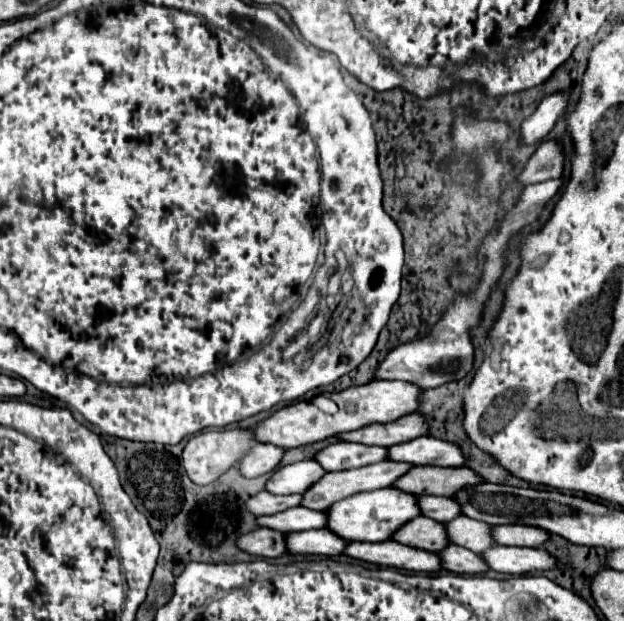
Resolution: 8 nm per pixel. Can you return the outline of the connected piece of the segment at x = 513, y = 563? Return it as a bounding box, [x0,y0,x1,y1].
[483,546,559,574]

